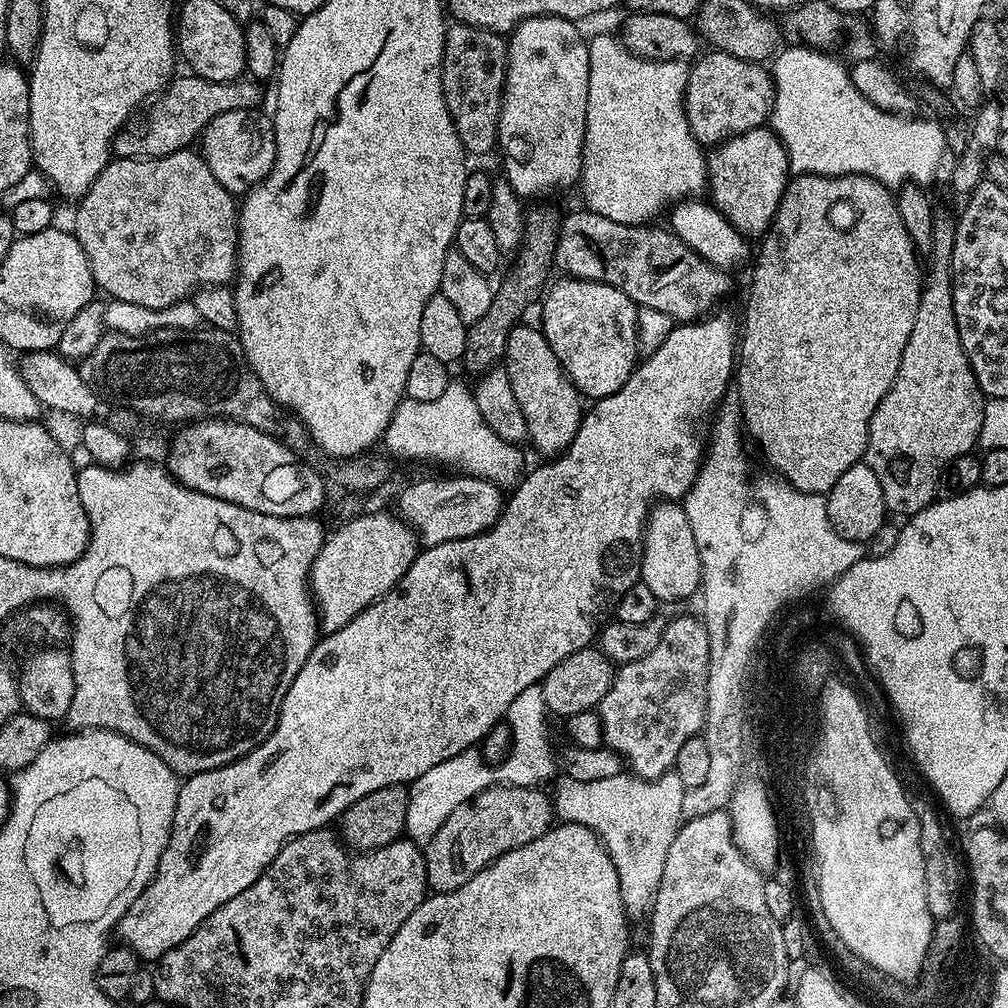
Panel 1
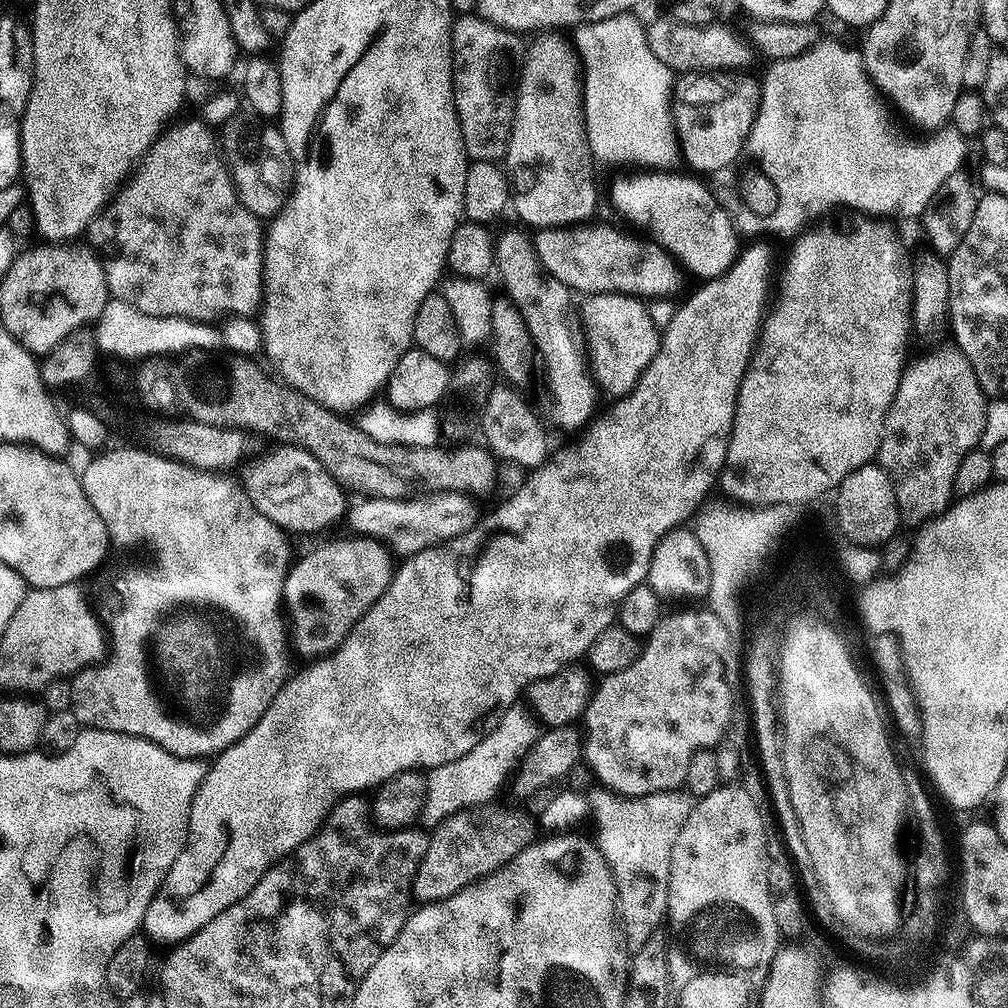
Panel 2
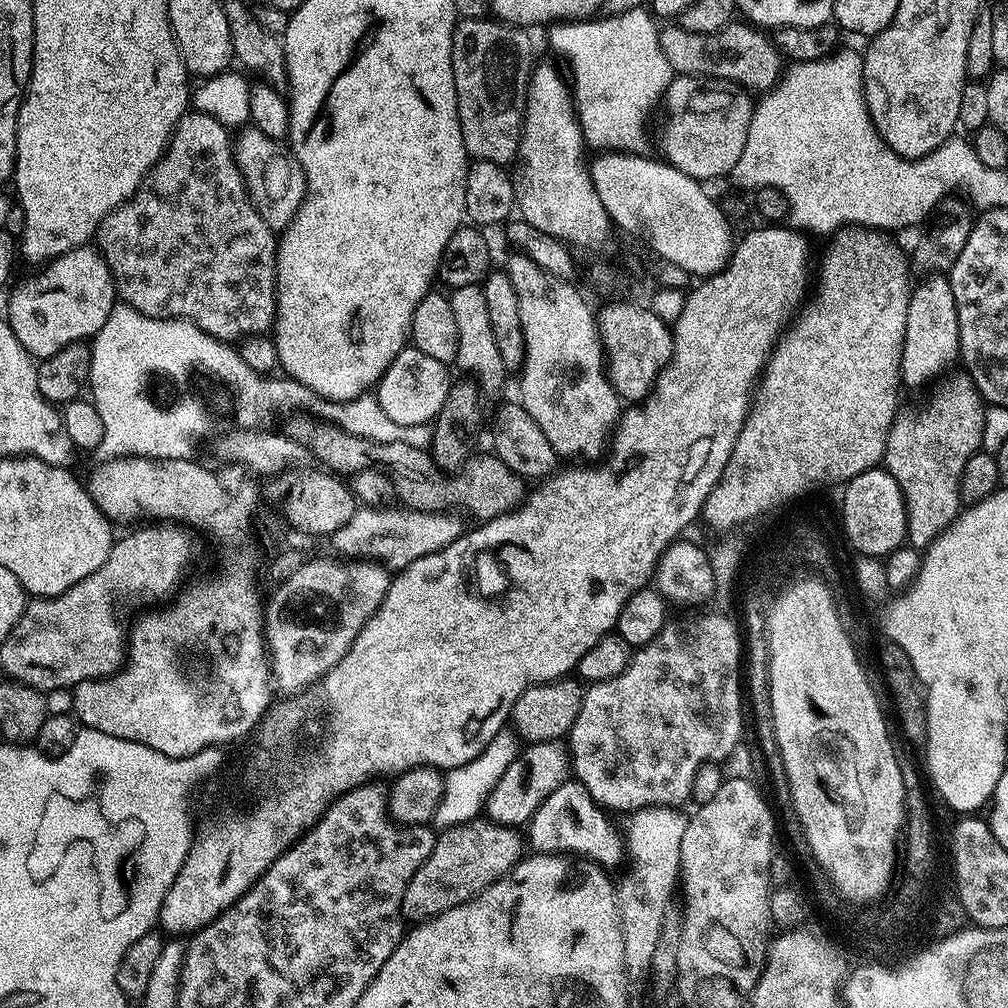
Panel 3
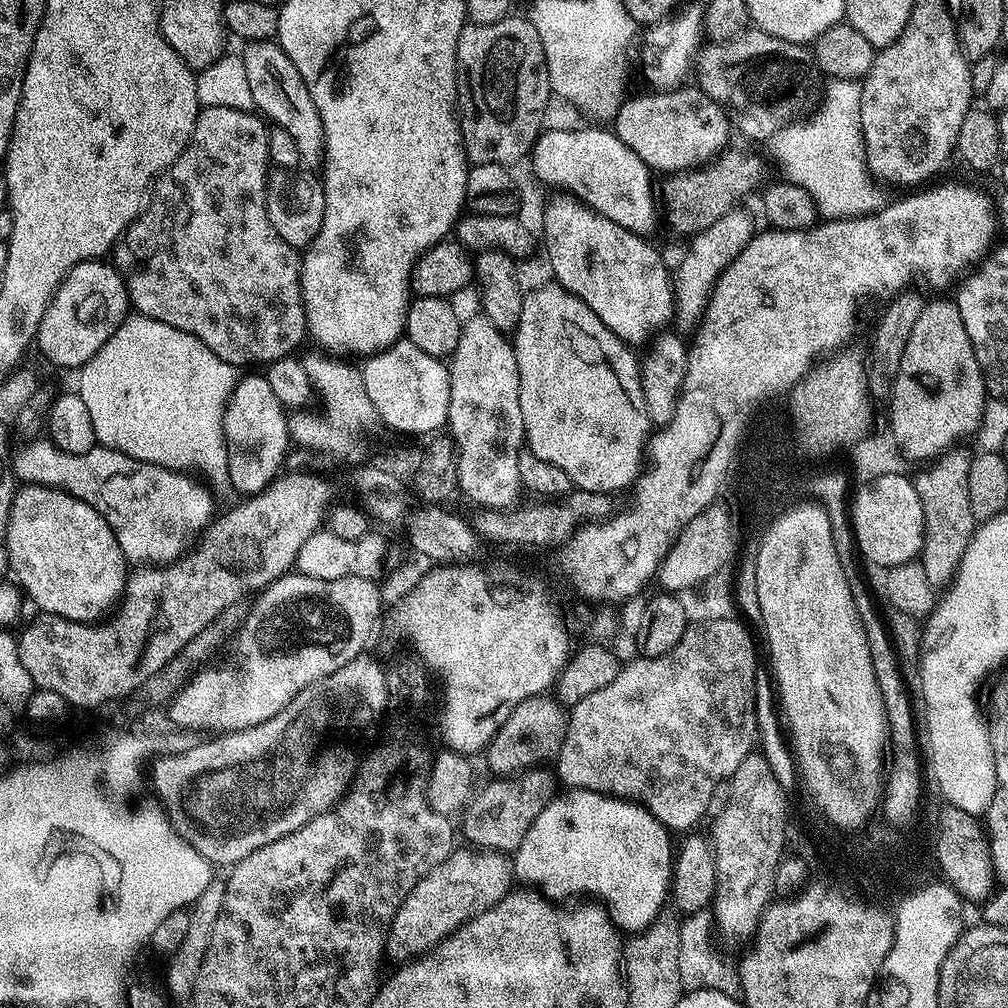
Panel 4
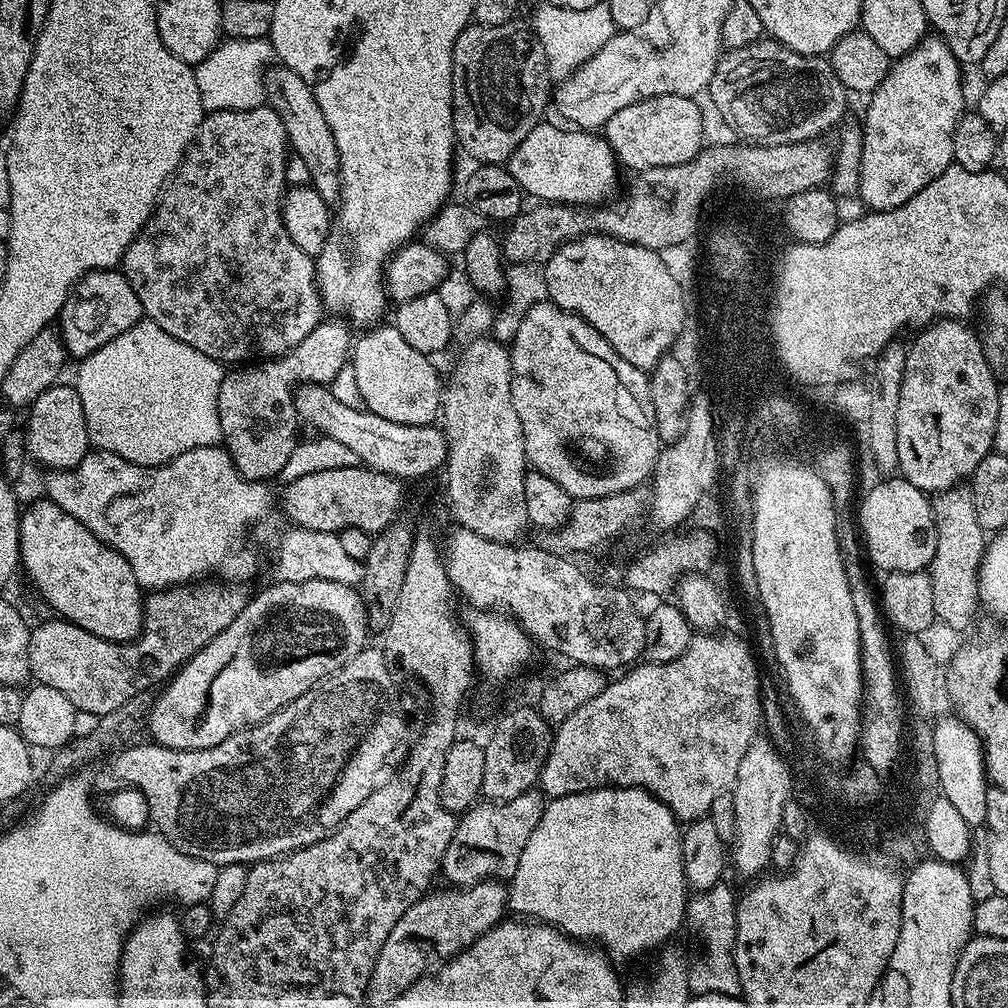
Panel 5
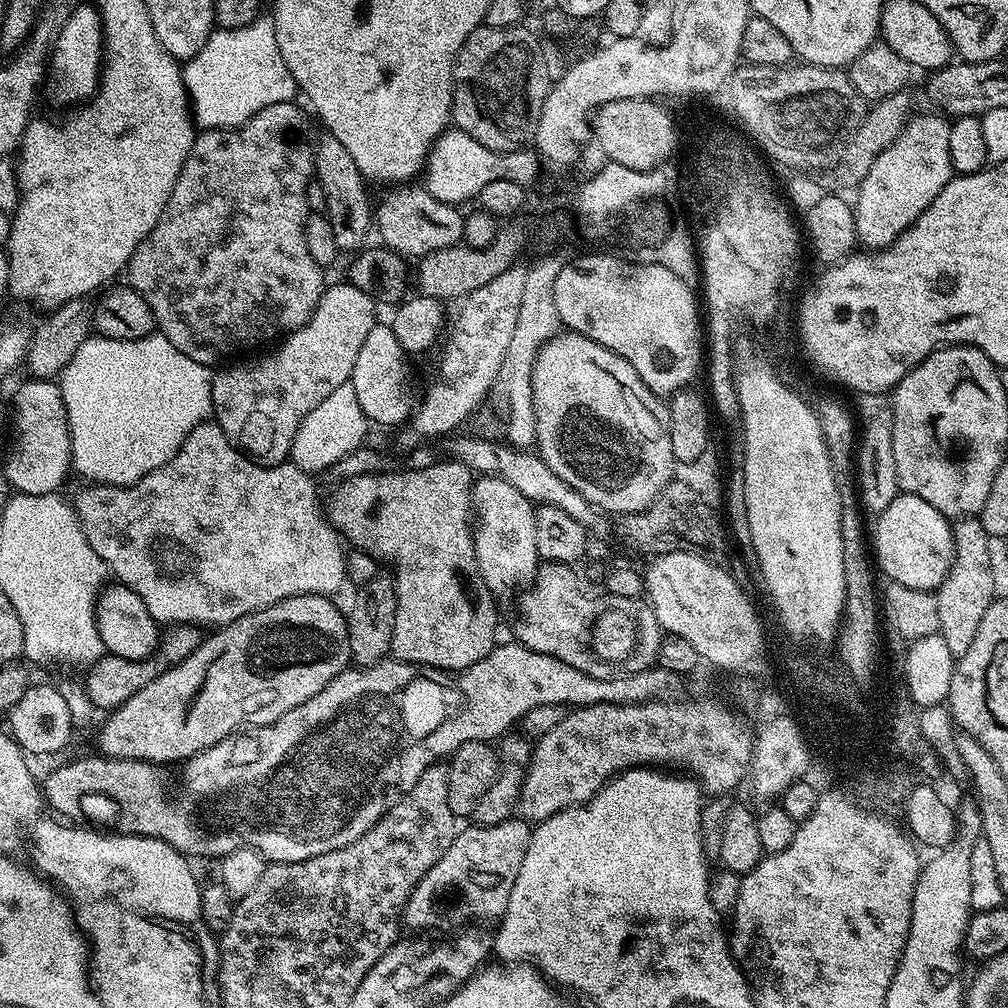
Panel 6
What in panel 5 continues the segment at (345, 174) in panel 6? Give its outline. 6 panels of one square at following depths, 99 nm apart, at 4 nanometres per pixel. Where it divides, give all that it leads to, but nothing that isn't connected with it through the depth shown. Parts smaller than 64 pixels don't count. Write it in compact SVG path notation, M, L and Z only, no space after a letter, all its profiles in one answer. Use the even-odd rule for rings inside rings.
M272 66L264 73L264 94L270 107L282 118L291 151L298 158L302 158L302 162L306 162L306 170L310 170L312 175L311 187L316 188L318 194L322 194L329 206L335 205L340 198L338 142L334 142L330 122L326 122L326 114L322 114L322 106L318 106L311 86L298 78L294 70Z

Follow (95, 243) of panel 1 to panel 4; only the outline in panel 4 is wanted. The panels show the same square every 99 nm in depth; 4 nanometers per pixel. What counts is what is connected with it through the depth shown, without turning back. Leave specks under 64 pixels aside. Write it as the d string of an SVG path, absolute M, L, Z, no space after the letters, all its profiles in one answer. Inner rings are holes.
M228 106L201 107L198 118L194 122L194 130L190 134L187 146L178 154L178 158L164 172L156 177L150 188L150 199L140 215L128 225L123 236L114 245L114 267L124 280L128 291L128 303L139 315L154 318L158 322L166 322L166 326L174 326L186 334L194 334L222 362L243 366L243 364L261 364L267 366L272 361L291 357L303 340L306 340L306 325L304 322L304 299L300 293L300 261L301 253L290 247L270 226L268 211L264 205L264 189L269 172L268 134L264 128L265 121L255 111L243 112Z

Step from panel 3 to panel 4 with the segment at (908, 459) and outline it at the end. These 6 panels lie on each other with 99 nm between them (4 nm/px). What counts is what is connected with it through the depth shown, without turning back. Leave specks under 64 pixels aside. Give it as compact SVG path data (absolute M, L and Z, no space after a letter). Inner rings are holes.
M952 446L941 452L927 465L929 468L925 472L914 476L918 502L922 502L924 515L924 541L918 559L926 570L926 578L930 578L934 586L951 581L978 527L974 514L970 514L970 489L966 487L972 456L966 449L958 447L962 446Z

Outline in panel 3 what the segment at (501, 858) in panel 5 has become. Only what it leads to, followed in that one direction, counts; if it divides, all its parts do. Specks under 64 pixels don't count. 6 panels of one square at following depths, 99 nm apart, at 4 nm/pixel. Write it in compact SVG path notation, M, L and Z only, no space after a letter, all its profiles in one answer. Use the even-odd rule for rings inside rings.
M547 740L541 744L528 744L516 760L506 766L506 774L498 778L494 790L486 801L486 816L491 823L524 826L529 823L541 802L550 798L558 786L570 779L570 753L560 740Z

